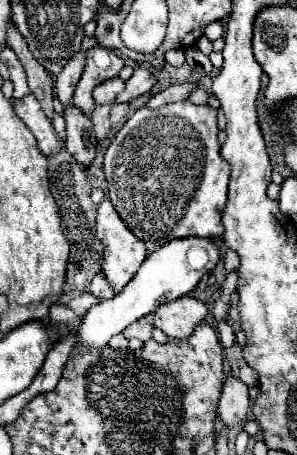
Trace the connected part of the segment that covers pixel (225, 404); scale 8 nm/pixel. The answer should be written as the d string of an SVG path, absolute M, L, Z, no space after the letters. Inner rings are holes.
M229 375L223 383L223 391L219 399L219 419L227 427L235 427L239 423L245 423L249 409L251 409L249 387L243 381Z

